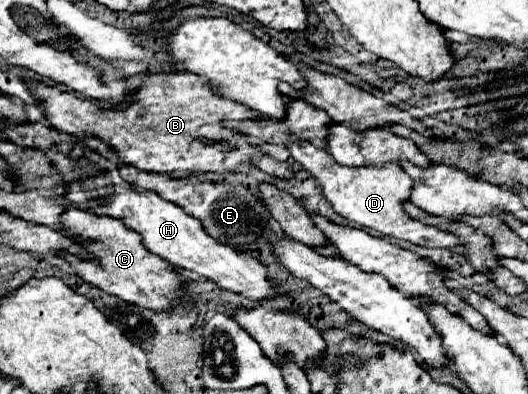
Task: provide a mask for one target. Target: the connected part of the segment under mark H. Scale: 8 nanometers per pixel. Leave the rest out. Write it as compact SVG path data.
M116 169L102 173L98 177L90 177L84 181L68 183L66 187L66 201L74 203L80 209L94 211L98 215L108 215L114 219L122 219L128 229L136 231L142 235L144 247L170 261L176 267L196 271L200 277L214 281L220 289L240 293L252 301L262 301L262 299L274 299L284 295L282 287L276 287L266 273L266 265L262 265L256 257L236 251L228 245L220 245L208 233L204 233L204 227L200 221L184 213L178 205L162 199L158 193L140 189L136 185L126 183Z

